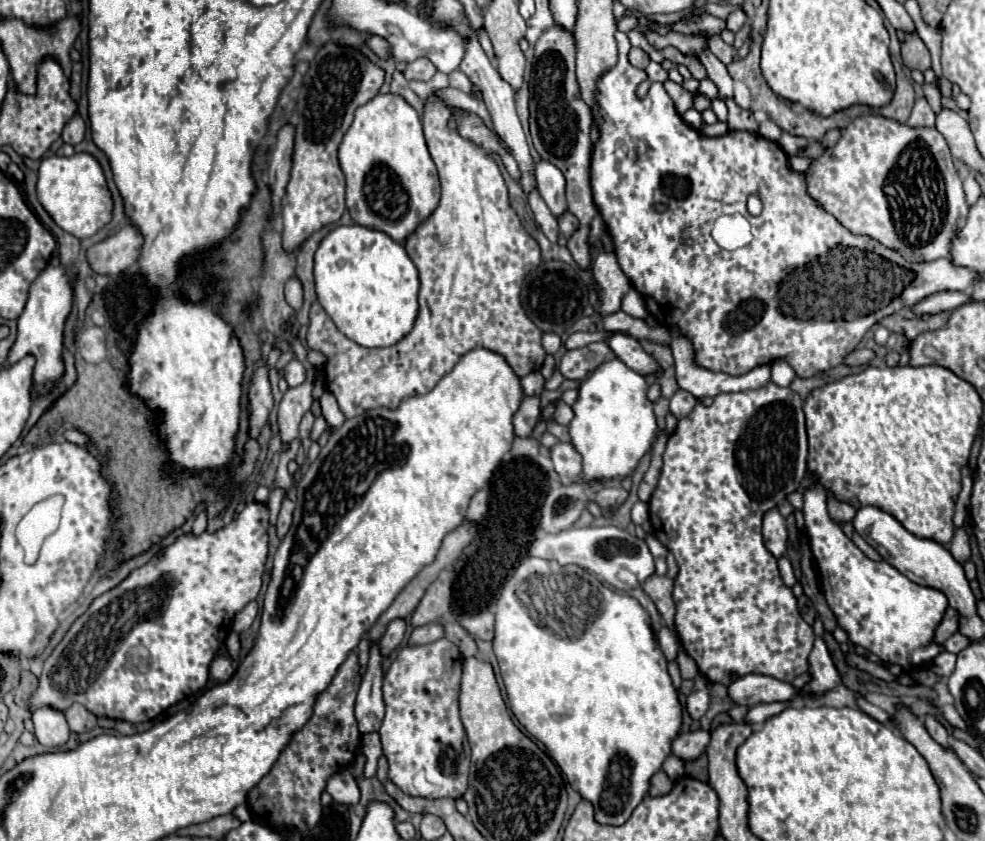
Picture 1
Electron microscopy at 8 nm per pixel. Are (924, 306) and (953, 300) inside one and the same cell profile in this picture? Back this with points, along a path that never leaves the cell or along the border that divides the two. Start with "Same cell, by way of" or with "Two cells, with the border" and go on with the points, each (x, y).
Same cell, by way of (938, 301)

